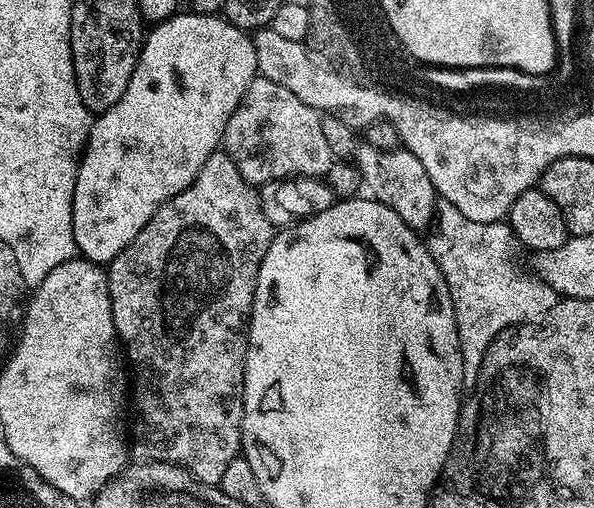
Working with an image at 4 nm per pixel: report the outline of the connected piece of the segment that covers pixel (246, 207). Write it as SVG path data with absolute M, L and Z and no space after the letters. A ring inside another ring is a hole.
M220 149L212 153L209 161L205 161L205 165L201 165L201 173L197 173L197 177L191 184L187 186L181 193L177 193L177 197L173 197L169 202L161 204L153 213L151 220L145 225L145 229L141 229L141 233L137 233L137 237L131 242L128 247L116 257L112 263L106 268L107 284L109 285L109 297L111 298L111 308L113 309L113 325L115 326L115 334L121 340L122 346L125 348L125 359L131 367L135 370L135 380L130 380L129 387L133 392L133 407L135 403L135 423L133 419L133 439L143 446L143 451L148 460L158 461L161 463L173 463L176 467L183 468L184 471L191 472L196 479L202 483L210 483L218 485L221 481L221 476L225 473L225 468L229 465L229 461L240 458L241 455L241 440L243 438L243 374L245 373L245 357L247 356L247 324L251 317L251 306L255 300L255 286L257 285L257 277L261 269L261 261L265 257L265 253L271 244L271 237L273 228L271 222L265 217L265 213L259 204L259 192L252 184L245 181L245 177L241 177L241 173L237 169L237 165L233 165L233 161L227 152Z

